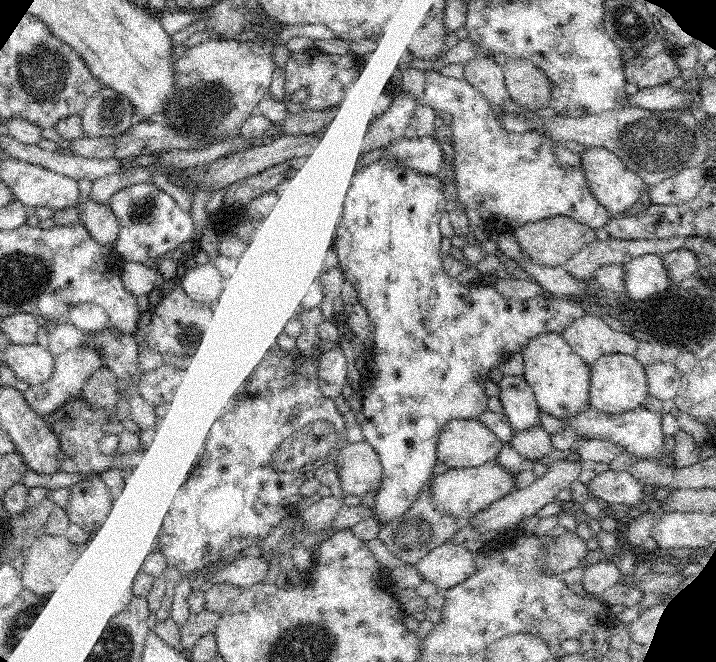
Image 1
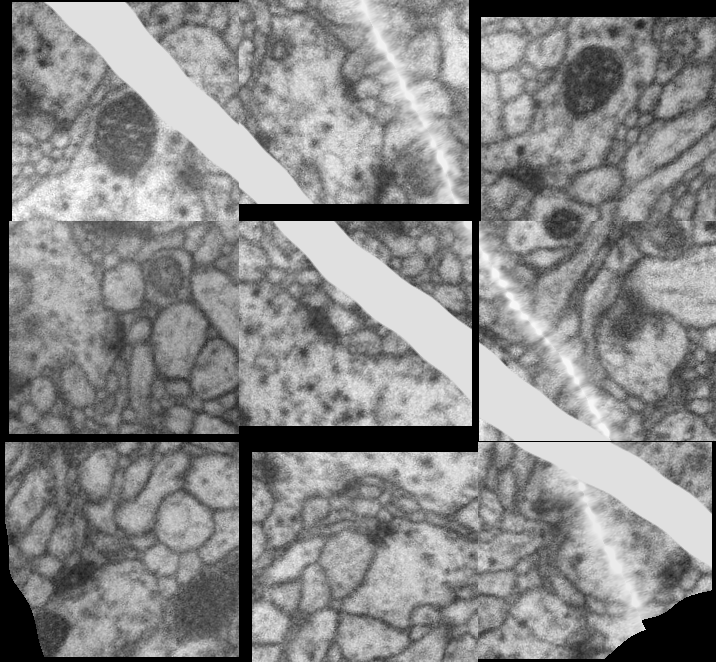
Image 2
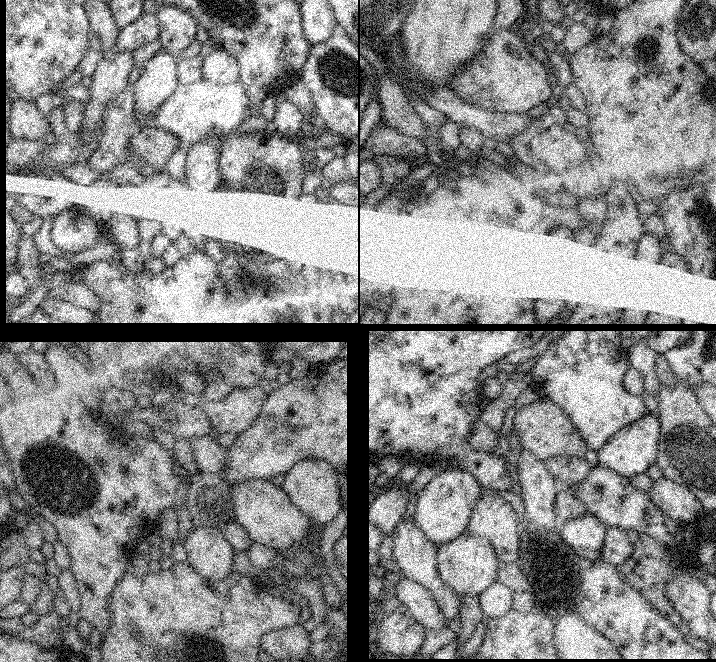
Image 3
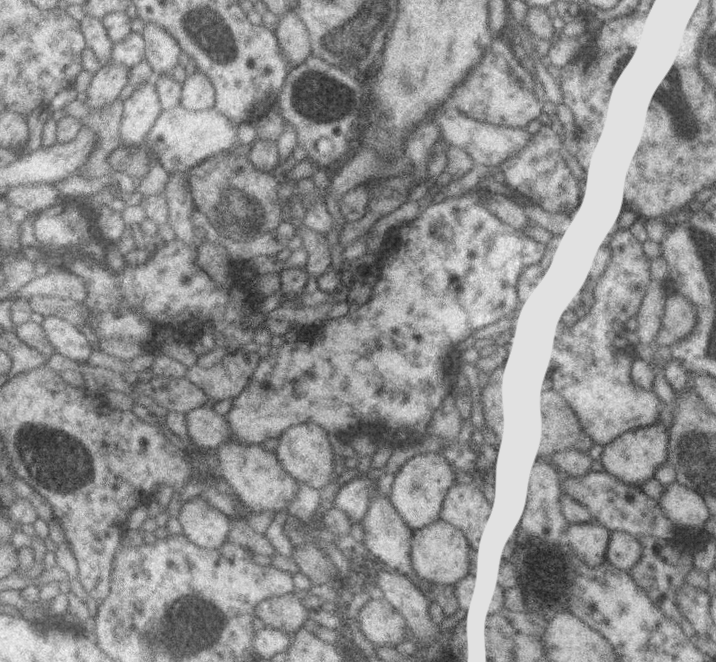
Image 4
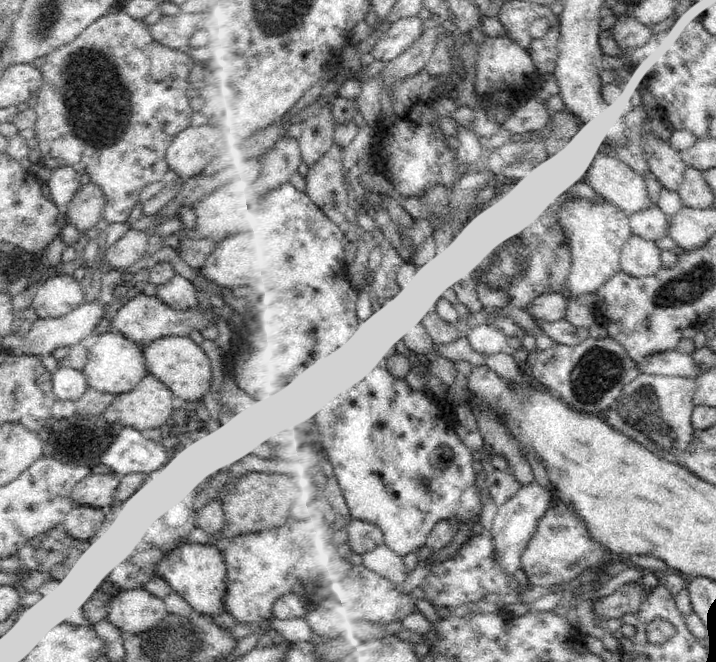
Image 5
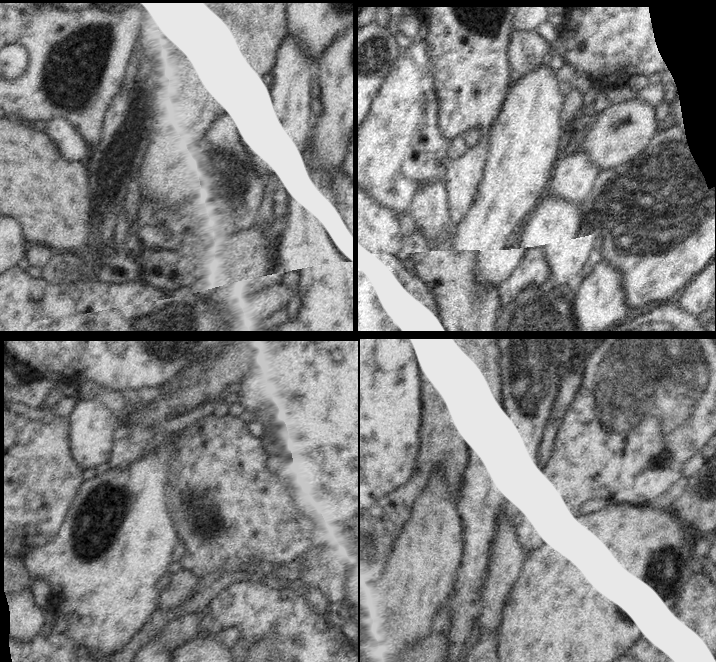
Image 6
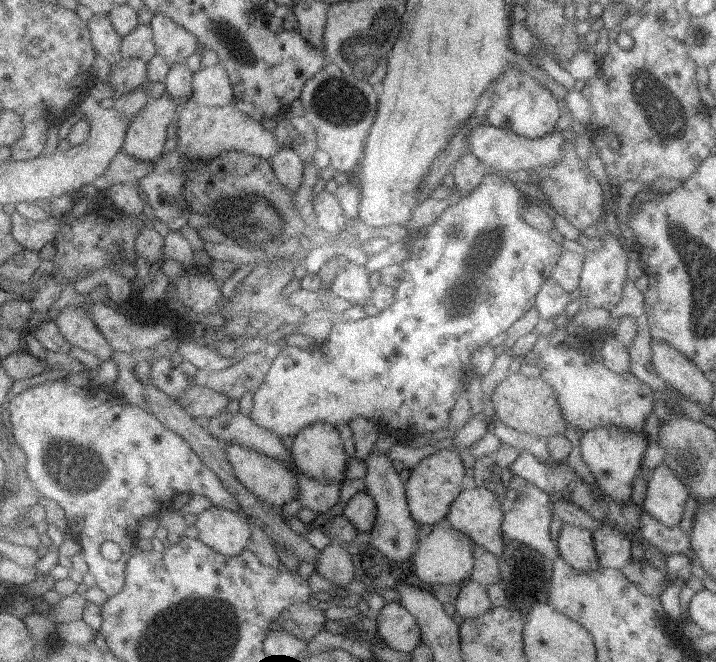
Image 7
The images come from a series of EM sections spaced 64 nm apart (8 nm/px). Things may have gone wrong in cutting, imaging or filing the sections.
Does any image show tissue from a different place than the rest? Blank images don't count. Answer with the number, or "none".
6

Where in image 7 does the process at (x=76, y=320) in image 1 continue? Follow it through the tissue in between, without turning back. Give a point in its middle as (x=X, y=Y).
(x=214, y=86)

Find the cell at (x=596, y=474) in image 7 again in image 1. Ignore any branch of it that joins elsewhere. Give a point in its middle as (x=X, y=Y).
(x=619, y=187)

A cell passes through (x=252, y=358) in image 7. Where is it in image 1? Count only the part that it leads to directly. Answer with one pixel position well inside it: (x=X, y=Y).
(x=359, y=464)

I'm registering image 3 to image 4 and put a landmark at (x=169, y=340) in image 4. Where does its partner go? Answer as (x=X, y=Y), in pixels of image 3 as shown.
(x=179, y=364)

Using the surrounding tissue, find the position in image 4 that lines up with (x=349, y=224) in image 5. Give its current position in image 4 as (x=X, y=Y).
(x=255, y=344)

